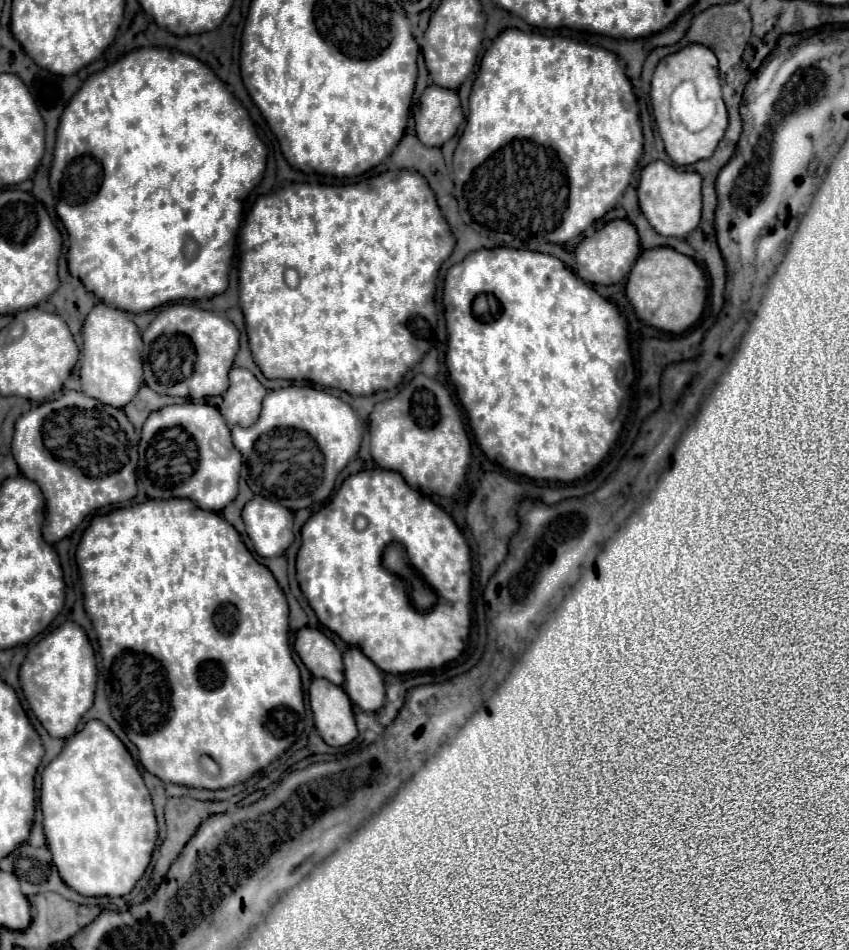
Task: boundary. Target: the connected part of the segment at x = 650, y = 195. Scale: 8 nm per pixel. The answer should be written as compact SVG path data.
M653 161L641 171L637 195L641 211L659 235L685 239L701 221L701 175L695 171L677 171L665 161Z

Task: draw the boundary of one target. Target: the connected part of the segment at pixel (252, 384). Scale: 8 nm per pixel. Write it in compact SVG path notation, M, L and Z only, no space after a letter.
M233 367L229 373L229 389L223 395L223 403L219 405L219 411L227 419L227 425L253 425L259 419L265 393L267 389L261 387L249 369Z

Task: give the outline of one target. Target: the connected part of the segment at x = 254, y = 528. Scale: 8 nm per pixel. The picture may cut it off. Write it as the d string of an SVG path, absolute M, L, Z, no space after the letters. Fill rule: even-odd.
M255 497L245 505L243 523L261 557L279 557L293 543L293 511L265 497Z

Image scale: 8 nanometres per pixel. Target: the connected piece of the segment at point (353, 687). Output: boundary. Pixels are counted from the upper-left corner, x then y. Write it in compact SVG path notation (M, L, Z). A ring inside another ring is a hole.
M351 647L343 653L345 663L345 683L349 699L363 711L377 711L385 701L383 675L377 665L361 653L361 649ZM379 671L379 673L377 673Z

